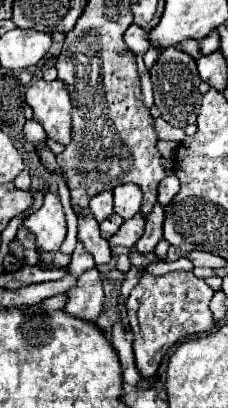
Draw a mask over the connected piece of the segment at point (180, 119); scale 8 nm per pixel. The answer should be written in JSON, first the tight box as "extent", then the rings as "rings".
{"extent":[150,49,202,127],"rings":[[[164,49],[150,69],[150,79],[154,85],[154,103],[162,113],[162,119],[170,123],[172,127],[186,127],[198,119],[200,105],[202,105],[202,93],[200,93],[200,75],[196,69],[196,61],[178,49]]]}

